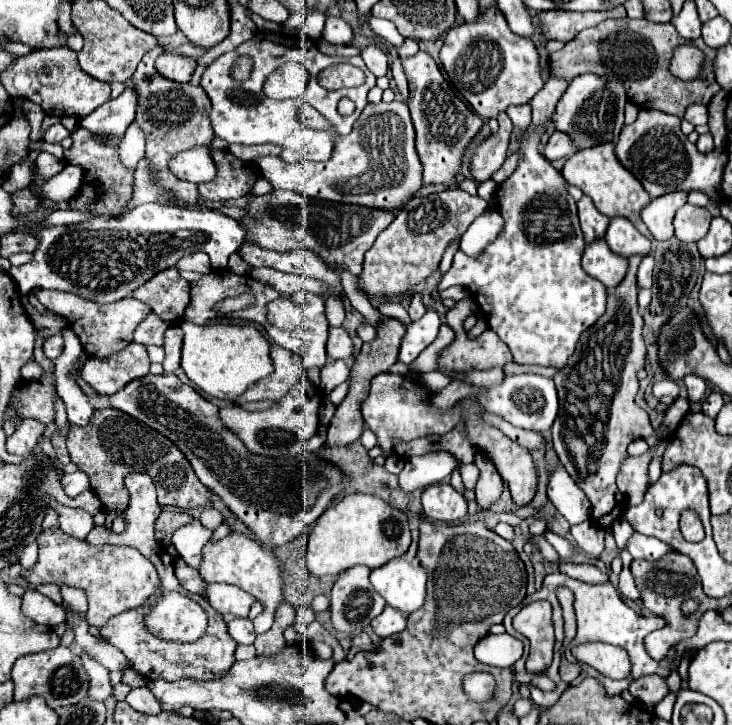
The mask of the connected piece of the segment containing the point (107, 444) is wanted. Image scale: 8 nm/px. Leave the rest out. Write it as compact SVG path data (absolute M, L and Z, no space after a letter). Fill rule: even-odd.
M112 407L98 409L88 427L70 427L66 445L78 469L88 473L92 491L102 501L104 511L126 511L124 477L128 473L148 473L156 485L160 505L192 509L206 505L210 499L210 491L200 483L188 459L182 457L180 449L164 435L146 427L124 411L116 411Z

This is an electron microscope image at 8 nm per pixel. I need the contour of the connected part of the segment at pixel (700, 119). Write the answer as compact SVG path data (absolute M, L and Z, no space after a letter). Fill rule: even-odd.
M692 104L686 109L686 115L684 115L686 121L690 121L692 125L705 125L708 123L708 108L703 104Z

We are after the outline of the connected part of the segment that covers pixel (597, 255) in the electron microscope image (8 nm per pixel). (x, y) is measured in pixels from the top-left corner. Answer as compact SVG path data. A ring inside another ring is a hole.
M604 239L594 241L592 245L586 245L584 257L582 257L582 269L604 283L604 287L614 289L622 283L628 271L628 261L624 257L616 257L608 245L604 245Z

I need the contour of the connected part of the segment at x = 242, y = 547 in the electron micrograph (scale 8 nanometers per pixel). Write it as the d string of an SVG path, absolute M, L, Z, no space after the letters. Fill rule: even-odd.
M232 531L224 539L218 539L218 541L210 539L204 545L202 563L200 563L198 571L206 583L228 583L228 585L236 585L236 587L248 591L250 595L254 595L264 605L264 613L253 619L256 633L266 633L272 627L274 609L282 601L280 559L276 557L276 553L272 549L260 545L260 541L250 539L244 533Z

